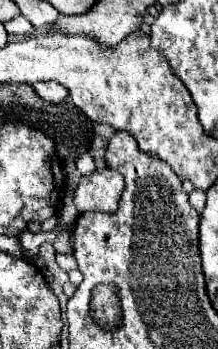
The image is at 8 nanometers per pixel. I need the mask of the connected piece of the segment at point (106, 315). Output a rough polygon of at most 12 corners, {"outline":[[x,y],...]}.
{"outline":[[112,286],[92,291],[91,316],[102,328],[118,326],[120,306]]}

